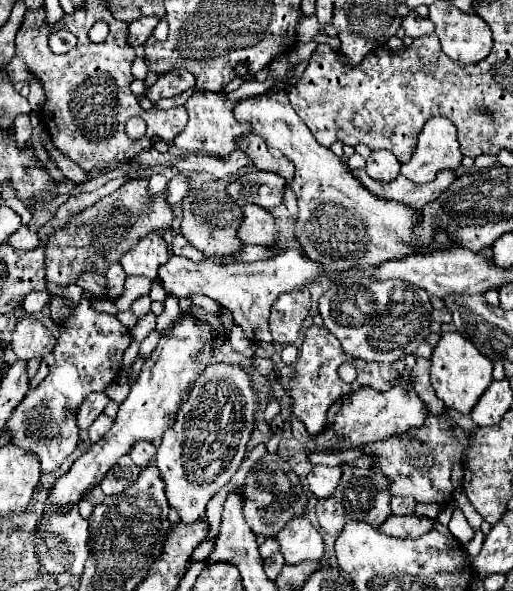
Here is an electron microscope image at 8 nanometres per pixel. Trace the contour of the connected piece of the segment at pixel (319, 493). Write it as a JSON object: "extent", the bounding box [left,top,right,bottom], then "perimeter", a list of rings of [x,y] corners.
{"extent":[307,466,341,498],"perimeter":[[[313,466],[311,472],[307,474],[307,482],[309,482],[309,490],[317,496],[317,498],[327,498],[331,496],[331,492],[335,492],[337,484],[341,478],[341,468],[329,468],[329,466]]]}

